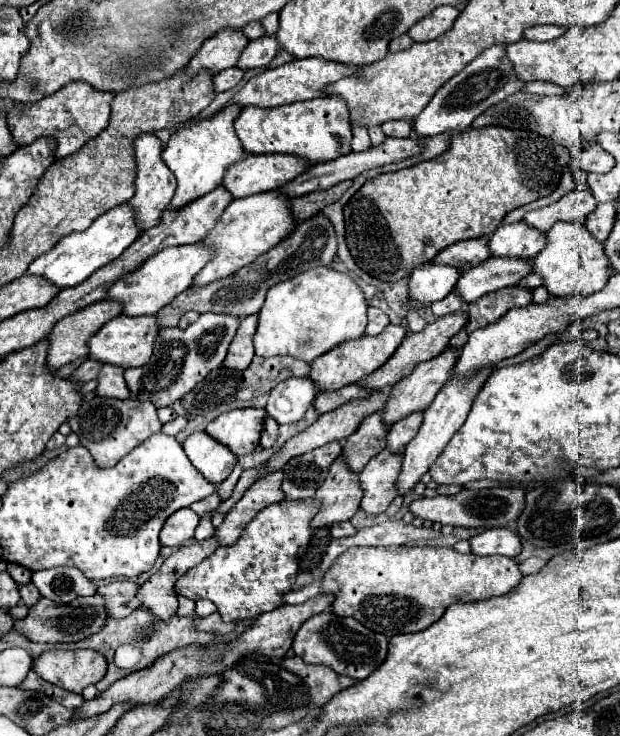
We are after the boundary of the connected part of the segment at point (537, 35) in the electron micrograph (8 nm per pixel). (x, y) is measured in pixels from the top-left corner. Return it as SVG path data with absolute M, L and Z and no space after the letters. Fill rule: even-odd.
M537 25L535 29L527 29L527 33L523 35L527 41L553 41L557 37L561 37L567 29L559 27L559 25Z

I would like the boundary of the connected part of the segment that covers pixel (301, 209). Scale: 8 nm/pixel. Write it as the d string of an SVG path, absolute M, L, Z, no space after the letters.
M341 181L337 183L335 187L331 189L323 189L323 191L313 191L313 193L307 193L303 197L295 197L291 199L291 215L295 217L295 221L305 221L309 219L311 215L315 213L321 213L327 205L335 203L347 189L349 189L351 181Z

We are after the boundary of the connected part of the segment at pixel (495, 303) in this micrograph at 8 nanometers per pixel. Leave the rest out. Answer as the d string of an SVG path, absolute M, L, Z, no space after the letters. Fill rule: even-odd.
M521 287L503 289L499 293L489 293L487 297L481 297L479 301L469 305L469 311L467 311L469 325L465 325L465 329L461 329L461 333L451 337L449 347L455 351L461 351L463 345L467 343L467 337L475 329L483 329L483 327L495 323L497 319L501 319L509 309L531 305L531 301L533 301L533 293L529 289L521 289Z

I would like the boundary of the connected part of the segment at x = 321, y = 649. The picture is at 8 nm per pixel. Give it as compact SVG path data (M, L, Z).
M323 611L301 625L293 639L293 651L307 663L327 665L339 675L349 675L357 681L363 681L385 661L389 641L385 635L373 633L353 617L339 617L333 611Z

